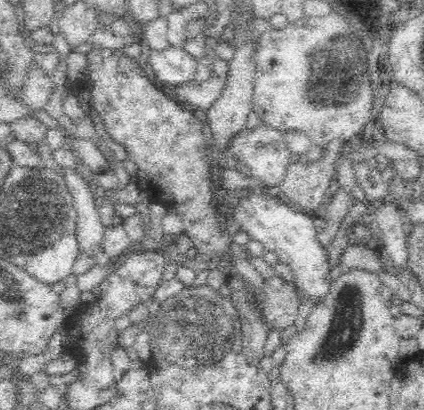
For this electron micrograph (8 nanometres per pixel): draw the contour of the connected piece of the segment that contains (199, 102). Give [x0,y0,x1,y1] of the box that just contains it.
[172,77,224,113]

